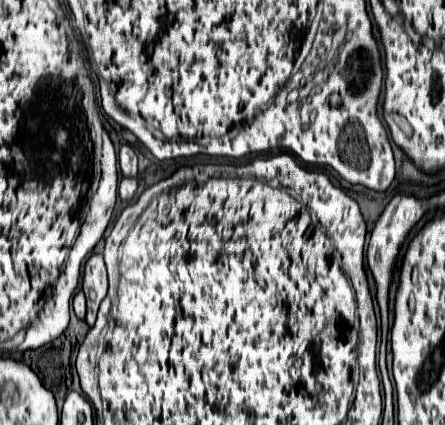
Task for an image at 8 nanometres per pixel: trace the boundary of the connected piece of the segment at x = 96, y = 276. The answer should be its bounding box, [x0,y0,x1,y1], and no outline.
[82,254,108,326]

